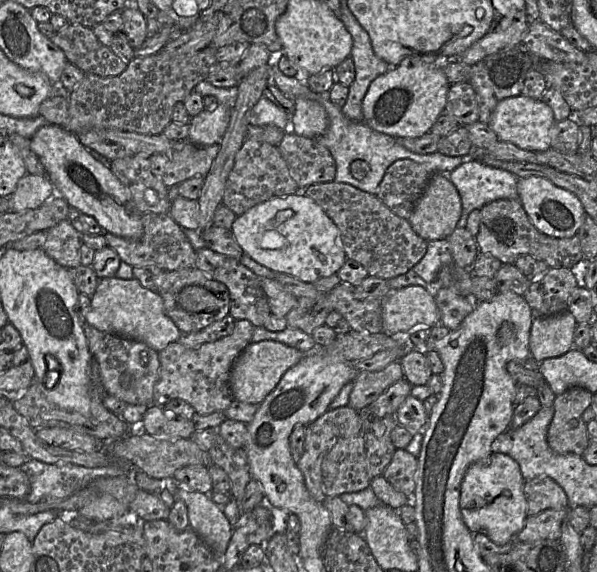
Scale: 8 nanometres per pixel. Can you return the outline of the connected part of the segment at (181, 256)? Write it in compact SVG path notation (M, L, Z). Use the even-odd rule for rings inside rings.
M145 213L142 214L141 222L143 234L139 239L123 238L112 233L104 235L107 247L116 251L121 261L132 267L153 265L162 271L195 268L196 251L182 228L168 214Z

